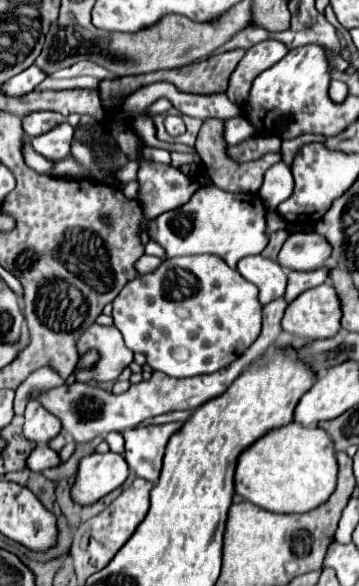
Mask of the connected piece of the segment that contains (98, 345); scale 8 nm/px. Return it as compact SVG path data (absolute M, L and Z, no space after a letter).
M93 323L93 325L81 335L79 355L81 355L81 351L87 351L87 349L97 349L97 351L101 351L101 359L99 359L99 363L97 363L97 367L95 367L93 371L85 371L85 373L81 371L79 377L77 377L77 381L115 381L115 379L121 375L121 371L133 363L133 351L129 351L129 349L125 347L125 343L123 343L123 339L121 339L121 333L119 333L117 327L113 327L113 325L111 325L111 327L103 327L103 325Z

